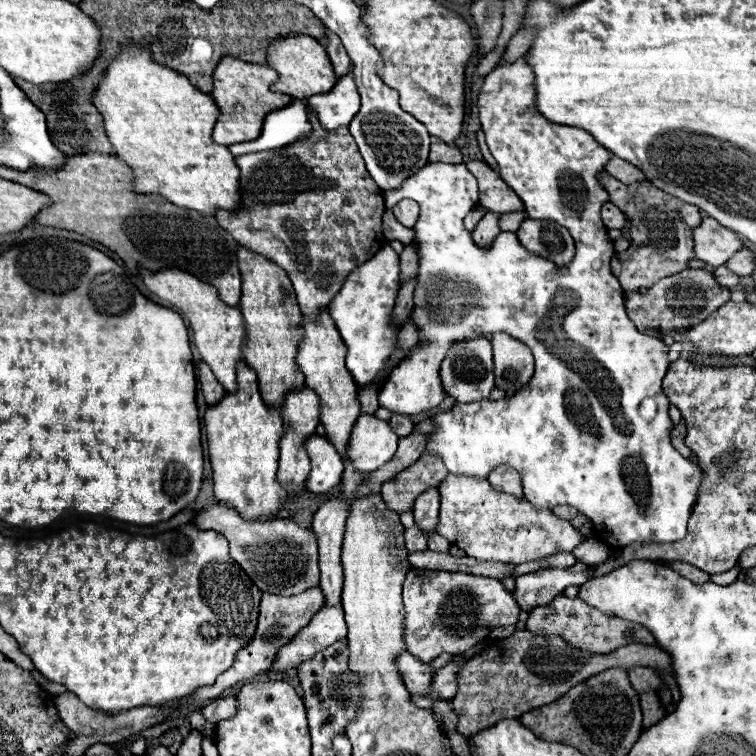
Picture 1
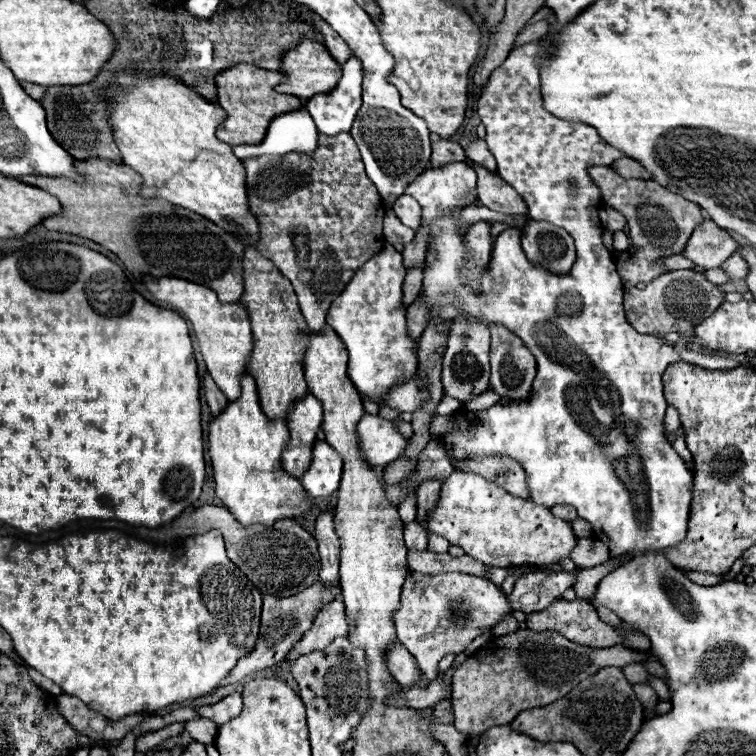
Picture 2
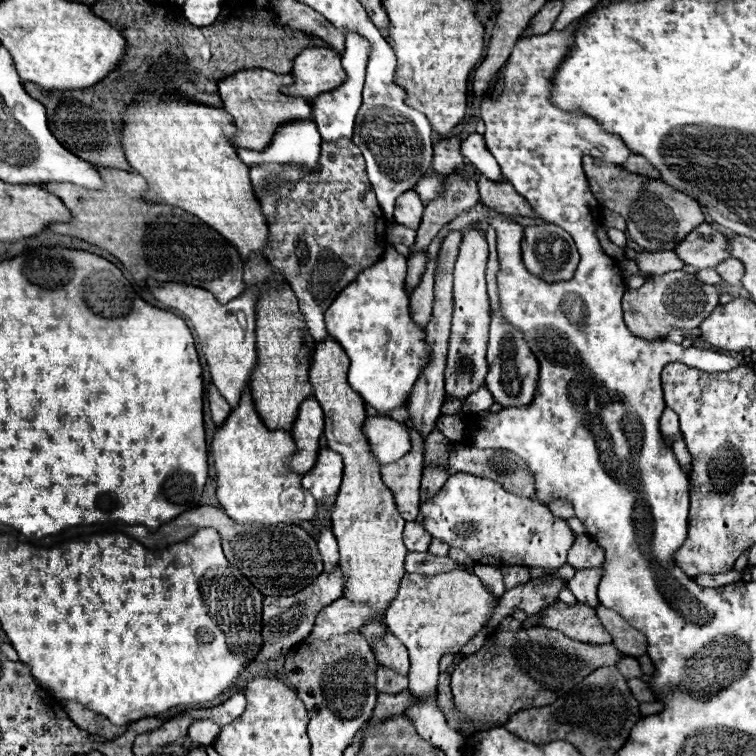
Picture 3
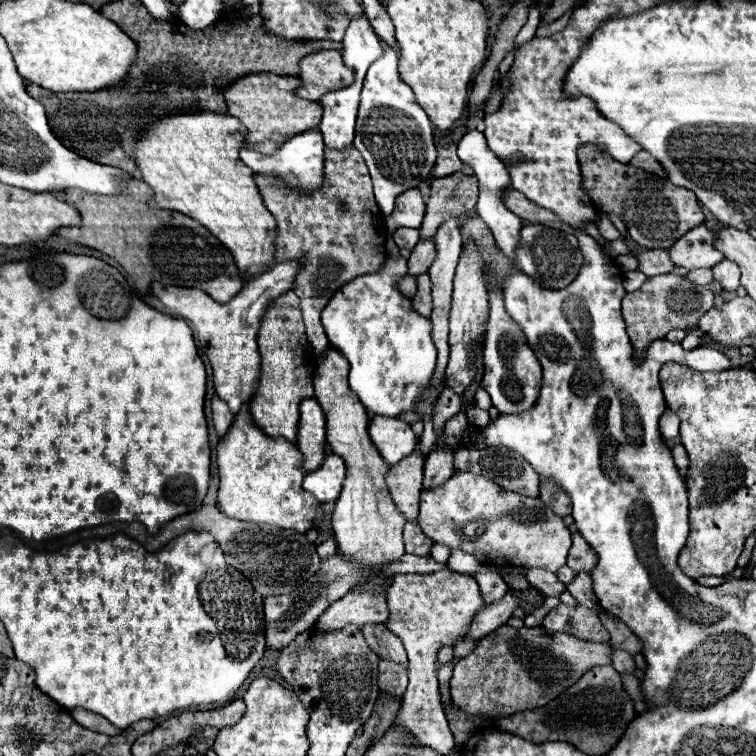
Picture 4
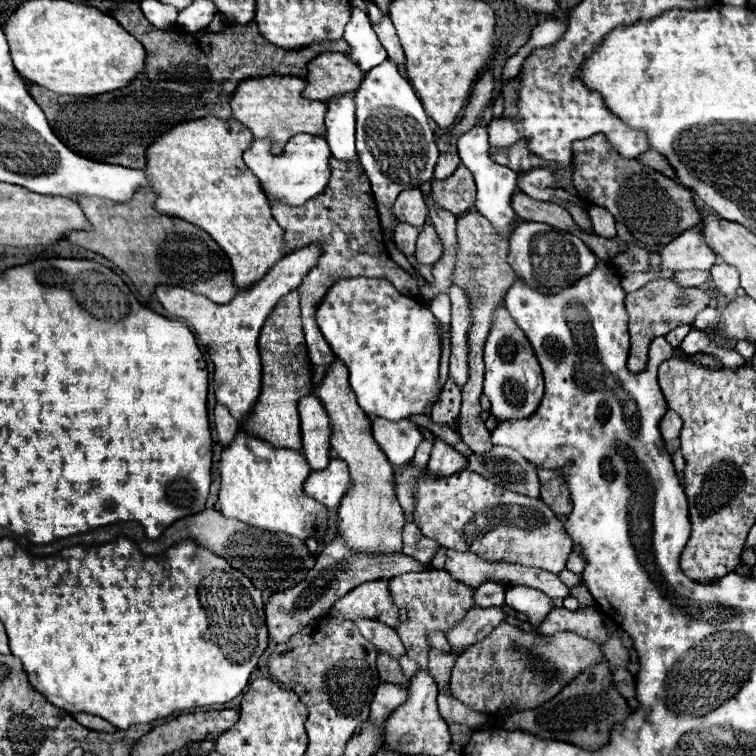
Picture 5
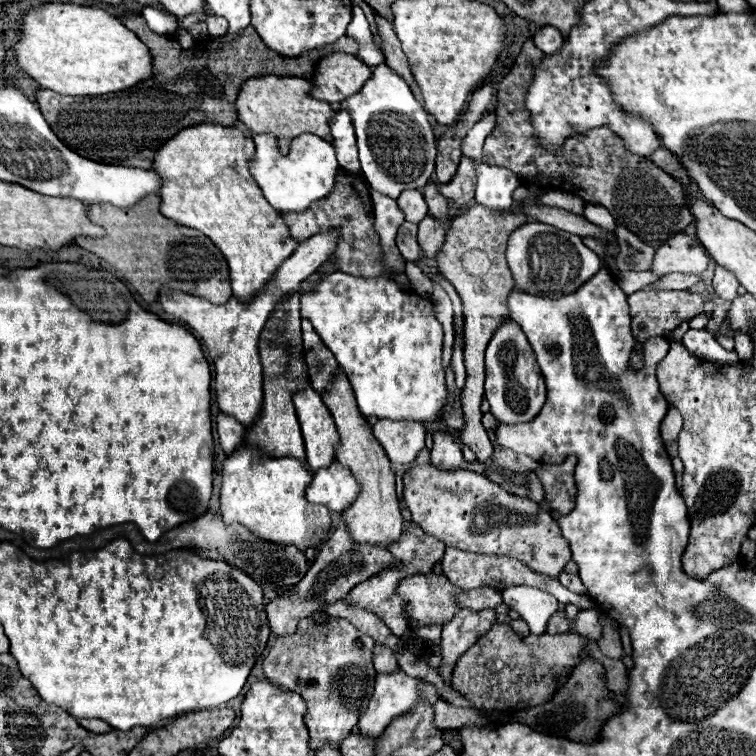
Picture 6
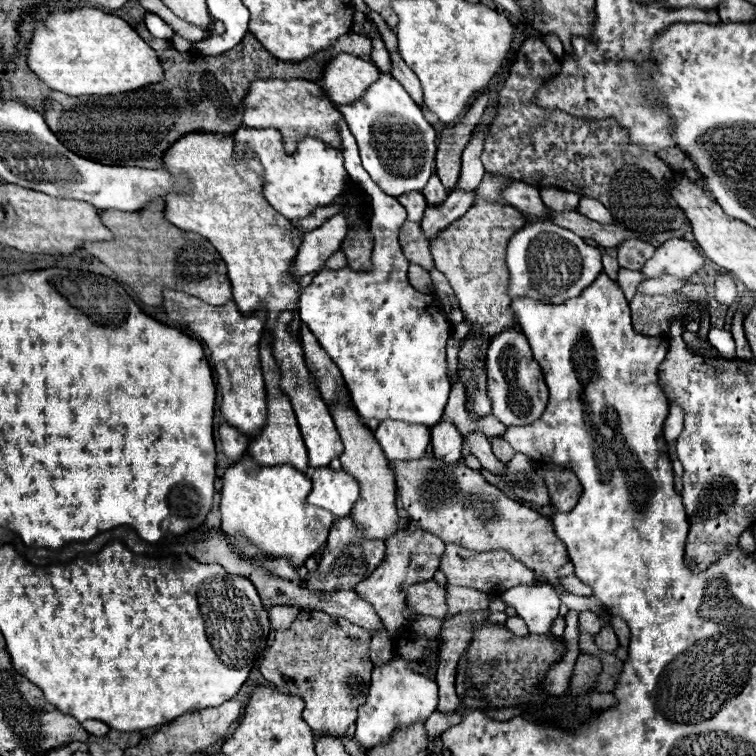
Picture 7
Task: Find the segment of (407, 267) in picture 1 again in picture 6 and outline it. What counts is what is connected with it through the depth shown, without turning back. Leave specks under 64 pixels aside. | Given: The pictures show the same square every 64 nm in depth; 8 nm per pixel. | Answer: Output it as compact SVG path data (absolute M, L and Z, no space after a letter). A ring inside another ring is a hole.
M462 156L456 178L450 184L440 184L440 192L448 200L454 200L458 206L466 206L474 198L476 182L478 182L476 162L472 162L468 156Z

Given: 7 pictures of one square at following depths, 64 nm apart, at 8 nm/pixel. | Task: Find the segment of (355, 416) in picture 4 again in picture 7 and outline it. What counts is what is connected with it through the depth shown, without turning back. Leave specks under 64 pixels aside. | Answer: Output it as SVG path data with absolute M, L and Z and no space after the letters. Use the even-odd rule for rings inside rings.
M338 402L336 406L330 408L336 428L340 432L340 438L344 442L344 452L340 454L342 468L358 480L360 484L360 498L356 506L352 508L352 518L368 534L368 538L376 540L386 540L398 530L398 512L396 512L396 484L394 484L394 474L390 470L390 462L384 458L384 452L380 450L380 444L376 442L374 434L362 424L360 416L352 408L350 402Z

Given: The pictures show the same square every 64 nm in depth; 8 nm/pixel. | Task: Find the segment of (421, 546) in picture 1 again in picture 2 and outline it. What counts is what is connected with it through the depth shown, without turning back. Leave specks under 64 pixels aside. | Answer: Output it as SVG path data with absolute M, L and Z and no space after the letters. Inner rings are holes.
M410 522L404 526L404 542L406 546L416 546L418 552L428 548L428 532L422 524L418 522Z

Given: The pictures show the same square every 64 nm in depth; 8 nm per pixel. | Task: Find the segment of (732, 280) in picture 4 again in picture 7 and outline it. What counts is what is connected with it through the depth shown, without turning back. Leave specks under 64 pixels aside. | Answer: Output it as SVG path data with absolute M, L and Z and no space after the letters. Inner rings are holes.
M726 274L726 276L716 276L716 288L714 288L714 296L720 304L730 306L732 302L736 302L738 292L736 292L736 284L734 280Z

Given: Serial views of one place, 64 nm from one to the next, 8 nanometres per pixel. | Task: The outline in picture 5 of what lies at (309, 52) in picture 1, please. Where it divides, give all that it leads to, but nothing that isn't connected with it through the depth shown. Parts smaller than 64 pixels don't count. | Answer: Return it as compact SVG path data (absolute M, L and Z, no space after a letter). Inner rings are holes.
M322 54L322 58L308 64L308 86L302 96L326 102L328 98L358 90L364 76L360 66L346 54Z

